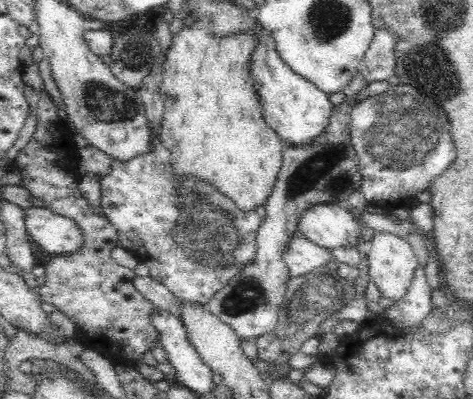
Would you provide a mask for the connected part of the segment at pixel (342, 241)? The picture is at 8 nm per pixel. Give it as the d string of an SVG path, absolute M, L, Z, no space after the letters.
M312 204L300 216L302 236L332 251L337 247L356 247L363 239L359 219L343 204Z

